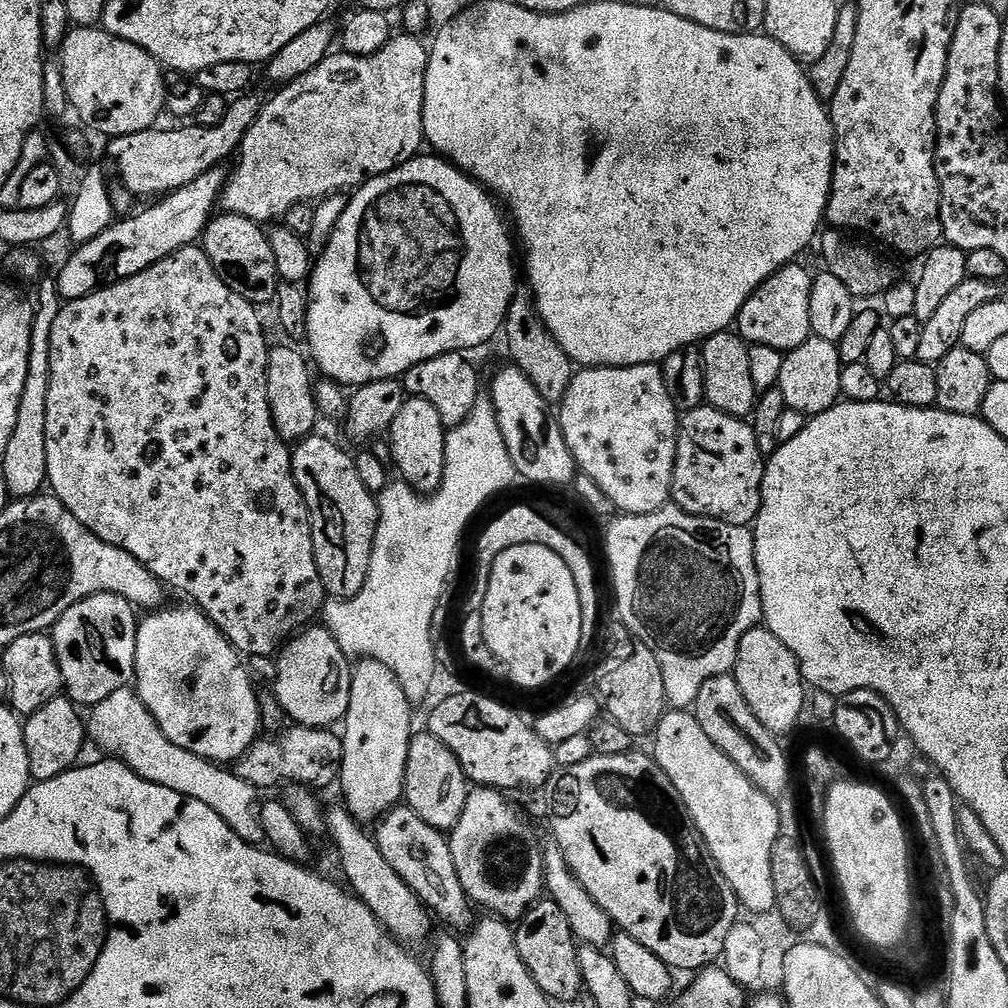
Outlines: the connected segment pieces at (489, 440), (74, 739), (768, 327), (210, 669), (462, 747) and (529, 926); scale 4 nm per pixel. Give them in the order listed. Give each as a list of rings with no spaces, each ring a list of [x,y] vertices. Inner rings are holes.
[[[487,395],[476,397],[474,410],[459,426],[445,435],[444,441],[444,480],[438,491],[425,494],[417,492],[409,484],[392,482],[379,493],[380,521],[376,527],[366,582],[362,590],[354,594],[354,598],[329,599],[322,609],[323,627],[328,629],[338,646],[342,646],[346,655],[349,658],[377,660],[382,662],[382,666],[394,670],[394,678],[398,678],[402,690],[406,690],[406,698],[413,706],[422,705],[430,690],[430,681],[438,661],[438,644],[432,639],[431,622],[439,600],[449,591],[448,579],[452,576],[452,563],[456,560],[460,539],[463,538],[468,523],[475,518],[476,511],[491,496],[498,495],[503,488],[511,486],[512,480],[517,479],[516,467],[512,465],[506,442],[502,438],[502,430],[498,426],[496,411]]]
[[[61,694],[55,696],[50,702],[46,702],[46,706],[42,706],[42,710],[38,710],[33,716],[27,717],[23,721],[26,754],[30,758],[30,774],[33,781],[58,778],[58,774],[69,772],[71,768],[77,767],[81,763],[80,755],[84,752],[84,740],[86,744],[86,720],[83,715],[80,717],[80,712],[81,709],[73,704],[67,695]]]
[[[793,262],[779,268],[742,306],[736,316],[735,331],[749,345],[770,346],[782,353],[793,352],[812,335],[810,326],[810,290],[813,273],[803,268],[803,263]]]
[[[187,606],[188,608],[172,608],[169,612],[165,610],[156,610],[139,621],[136,630],[136,679],[134,681],[134,691],[142,698],[142,702],[146,706],[146,710],[150,710],[150,714],[154,714],[154,718],[158,722],[158,726],[162,726],[162,734],[166,734],[166,738],[170,742],[174,742],[174,746],[190,750],[194,754],[198,754],[204,760],[211,760],[214,764],[221,766],[235,765],[236,761],[241,760],[246,754],[248,747],[261,735],[262,721],[260,718],[260,699],[258,691],[252,685],[252,676],[248,673],[245,657],[236,651],[229,640],[218,630],[218,626],[214,626],[214,622],[206,613],[200,611],[195,606]]]
[[[467,690],[443,702],[427,713],[427,731],[458,758],[462,770],[473,785],[481,788],[540,788],[549,783],[554,772],[554,748],[536,733],[512,708]]]
[[[541,898],[532,905],[529,912],[521,918],[514,928],[518,954],[526,962],[526,970],[538,982],[541,990],[553,1002],[576,1000],[585,991],[584,975],[580,965],[580,948],[574,930],[570,930],[570,921],[566,914],[551,898]]]

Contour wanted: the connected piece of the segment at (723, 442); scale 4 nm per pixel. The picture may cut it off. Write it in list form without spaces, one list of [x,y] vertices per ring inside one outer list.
[[[711,406],[695,408],[680,416],[671,499],[675,507],[695,516],[721,520],[739,528],[751,525],[760,513],[765,463],[766,457],[758,450],[756,430],[747,419],[731,416]]]

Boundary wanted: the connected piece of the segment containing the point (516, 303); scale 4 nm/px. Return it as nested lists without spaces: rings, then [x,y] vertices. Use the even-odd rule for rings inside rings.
[[[517,287],[508,307],[508,319],[504,322],[502,336],[503,339],[508,339],[508,352],[512,355],[511,363],[518,370],[522,370],[522,374],[526,374],[534,390],[538,390],[538,394],[542,394],[542,398],[548,401],[549,405],[559,405],[572,381],[574,365],[566,350],[558,346],[548,327],[540,321],[536,298],[532,295],[531,288]]]

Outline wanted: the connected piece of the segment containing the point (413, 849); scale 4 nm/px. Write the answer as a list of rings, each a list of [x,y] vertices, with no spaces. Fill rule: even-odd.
[[[397,806],[387,812],[375,825],[374,835],[378,850],[382,850],[382,858],[390,862],[394,874],[398,874],[402,882],[410,886],[412,893],[424,903],[429,913],[438,920],[440,918],[453,933],[471,932],[478,912],[468,899],[466,890],[462,890],[462,881],[454,866],[454,854],[450,854],[448,836],[434,826],[426,826],[426,822],[422,822],[422,818],[418,818],[418,814],[406,806]]]

